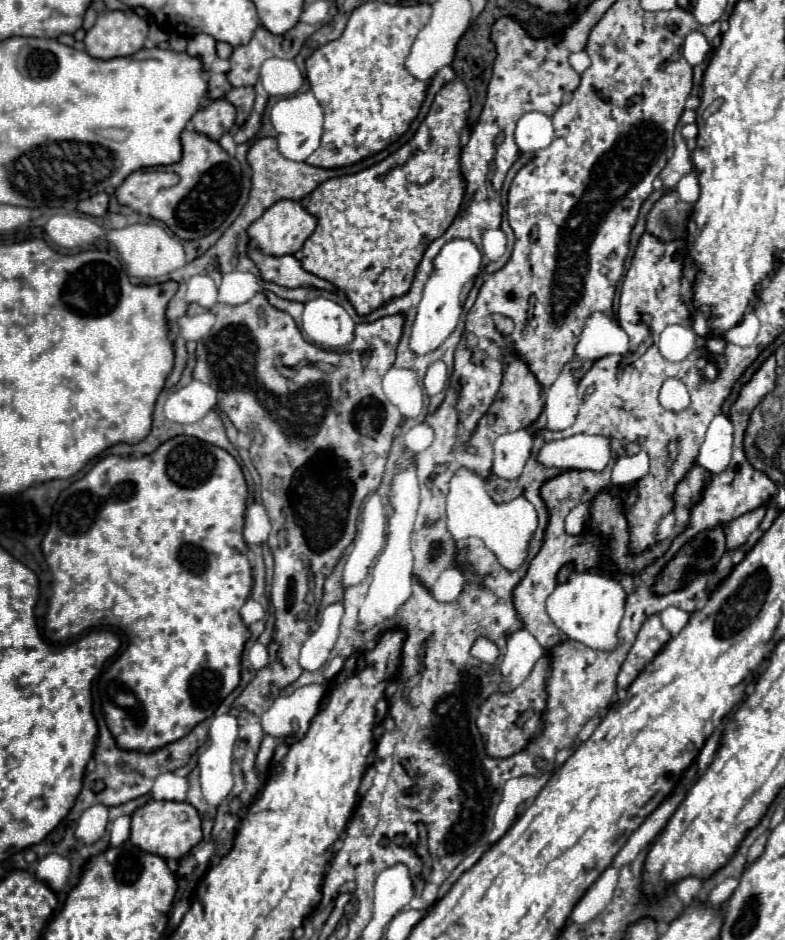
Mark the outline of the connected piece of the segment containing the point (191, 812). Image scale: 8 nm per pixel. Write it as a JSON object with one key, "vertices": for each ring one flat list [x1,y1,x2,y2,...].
{"vertices":[[151,800,141,806,131,816,131,842,139,846,143,852,161,856,163,860,181,860,185,854,191,852,203,838,201,820,197,810,187,802,157,802]]}

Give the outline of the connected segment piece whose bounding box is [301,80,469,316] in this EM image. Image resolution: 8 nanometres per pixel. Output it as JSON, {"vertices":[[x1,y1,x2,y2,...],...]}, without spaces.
{"vertices":[[461,80,447,82,431,104,427,118,417,128,415,136,387,156,383,162,349,176,329,178,309,196,305,210,317,218,315,232,303,244,303,270,331,282,345,292,351,306,359,316,367,316,389,300,405,296,415,278,415,270,423,258,427,246,439,238,461,208,465,196,465,180,461,178,459,136,465,128,469,112,469,94]]}

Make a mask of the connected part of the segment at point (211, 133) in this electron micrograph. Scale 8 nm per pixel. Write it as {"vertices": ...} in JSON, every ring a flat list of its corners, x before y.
{"vertices":[[215,100,201,108,193,118,193,130,199,134,207,134,211,140,219,140,225,132,233,130,235,124,235,106,227,100]]}

